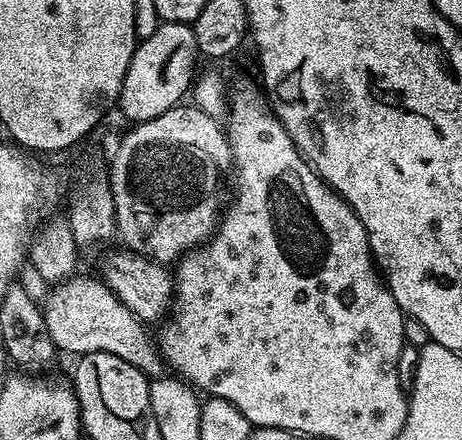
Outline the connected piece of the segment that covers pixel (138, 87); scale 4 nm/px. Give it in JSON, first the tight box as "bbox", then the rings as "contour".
{"bbox":[117,21,198,123],"contour":[[[160,21],[157,32],[136,45],[133,60],[129,60],[129,68],[121,84],[117,106],[123,109],[128,123],[153,120],[161,116],[161,112],[169,112],[169,108],[180,105],[192,89],[197,74],[195,58],[198,54],[195,32],[188,23]]]}

